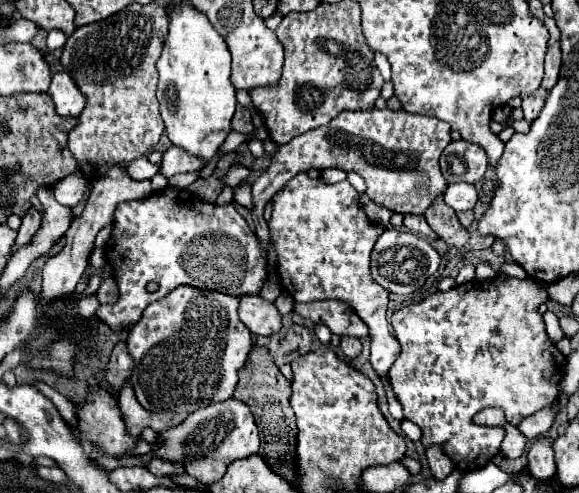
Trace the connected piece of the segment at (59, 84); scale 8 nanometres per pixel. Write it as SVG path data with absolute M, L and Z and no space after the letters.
M56 72L52 76L48 94L52 96L56 112L60 116L78 116L86 106L86 96L80 92L76 82L66 72Z

